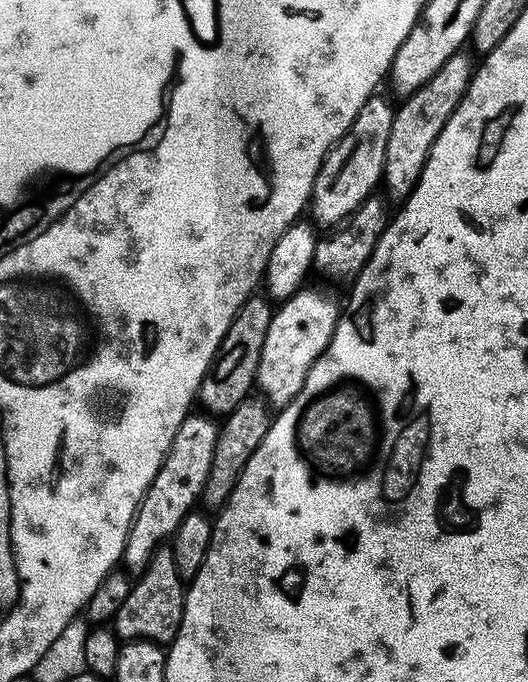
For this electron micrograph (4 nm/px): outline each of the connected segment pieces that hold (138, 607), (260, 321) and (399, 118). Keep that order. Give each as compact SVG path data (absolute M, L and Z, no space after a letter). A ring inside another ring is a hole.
M161 546L153 552L146 570L135 577L126 602L122 602L118 614L114 614L110 627L116 639L149 640L161 646L171 645L178 634L184 617L185 581L181 580L178 570L174 570L174 554L171 547Z
M253 294L238 310L238 314L230 322L230 330L222 338L218 350L208 367L208 373L202 378L198 393L198 404L205 413L216 418L231 414L234 406L238 406L253 391L258 370L258 358L262 354L262 342L266 342L266 330L270 330L270 322L274 304L267 295Z
M467 51L456 52L446 62L446 66L442 66L442 70L438 70L438 74L430 78L430 82L414 90L410 96L399 103L401 106L395 109L390 136L386 143L386 166L382 181L383 191L393 201L394 199L396 202L407 200L408 195L418 186L422 178L422 170L426 166L428 155L438 134L442 134L446 122L450 122L450 114L454 114L454 110L468 93L468 83L472 80L474 71L471 58L473 59Z

